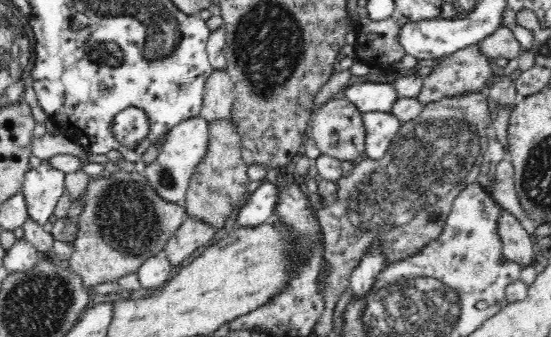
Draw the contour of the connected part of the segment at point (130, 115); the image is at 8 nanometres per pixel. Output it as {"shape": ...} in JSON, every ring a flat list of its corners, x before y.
{"shape":[[133,107,120,111,112,121,112,130,117,141,127,147,135,147,137,143,141,143,141,139,147,137,147,129,149,120,145,112]]}

